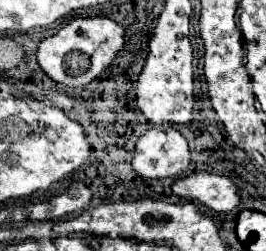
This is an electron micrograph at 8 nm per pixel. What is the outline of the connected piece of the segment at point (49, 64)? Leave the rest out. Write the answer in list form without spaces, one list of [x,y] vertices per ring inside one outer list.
[[[76,17],[56,35],[42,39],[38,45],[38,65],[58,83],[68,87],[84,87],[104,73],[122,51],[126,39],[126,29],[110,17]]]

